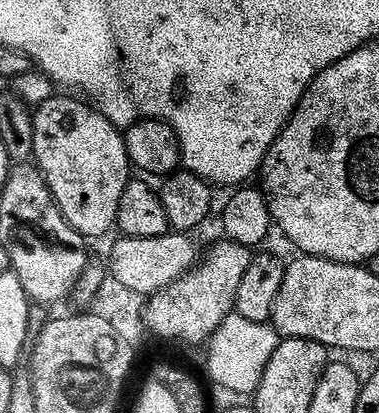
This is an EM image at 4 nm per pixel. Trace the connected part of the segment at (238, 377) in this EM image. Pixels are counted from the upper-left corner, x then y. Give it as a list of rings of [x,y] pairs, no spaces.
[[[235,312],[228,314],[207,343],[210,380],[229,390],[233,396],[237,396],[240,390],[248,390],[251,396],[256,395],[263,372],[267,372],[267,364],[271,364],[271,356],[275,356],[278,341],[279,335],[272,325],[243,320],[243,316]]]

